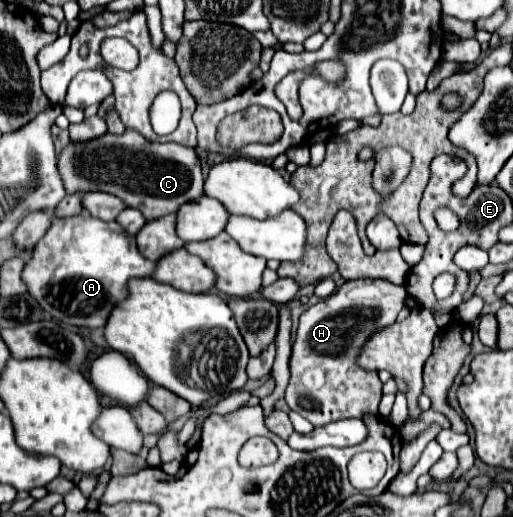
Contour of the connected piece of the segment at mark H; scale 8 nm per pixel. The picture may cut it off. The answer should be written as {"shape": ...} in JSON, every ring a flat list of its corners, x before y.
{"shape":[[352,280,326,300,304,310,298,324,298,336,292,346,290,382,284,396,290,410,298,412,314,426,324,426,344,418,364,418,366,414,392,424,390,418,384,418,378,412,382,398,378,372,360,370,358,356,374,332,396,322,404,298,404,286,396,286,386,280]]}

